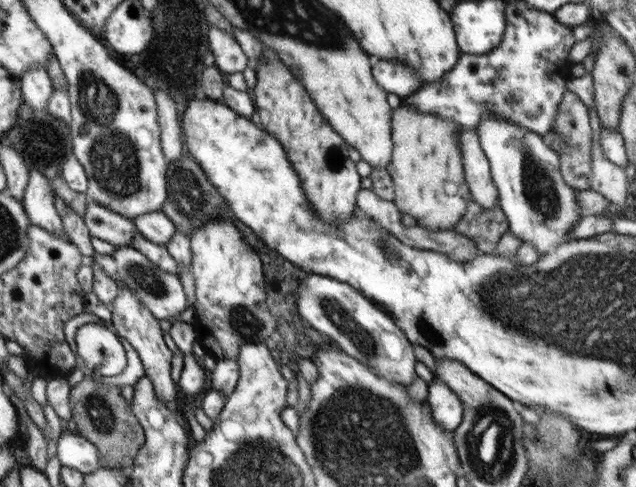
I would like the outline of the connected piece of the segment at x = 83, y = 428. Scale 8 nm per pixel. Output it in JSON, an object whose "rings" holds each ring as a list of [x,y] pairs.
{"rings":[[[85,377],[70,389],[72,418],[78,432],[98,448],[99,464],[116,468],[124,463],[131,468],[138,450],[145,442],[144,428],[132,411],[132,406],[121,395],[120,387],[107,385]]]}

